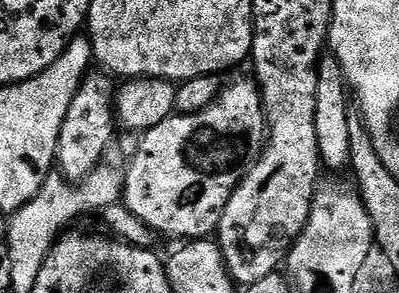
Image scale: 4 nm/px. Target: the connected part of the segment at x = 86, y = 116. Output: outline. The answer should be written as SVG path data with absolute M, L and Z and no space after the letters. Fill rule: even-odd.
M89 72L84 75L84 81L78 88L77 95L66 112L61 134L58 136L55 165L59 173L69 182L83 182L90 174L95 174L104 153L108 150L108 141L112 138L112 126L117 123L114 113L117 87L113 75L107 72ZM113 82L113 86L112 86Z

